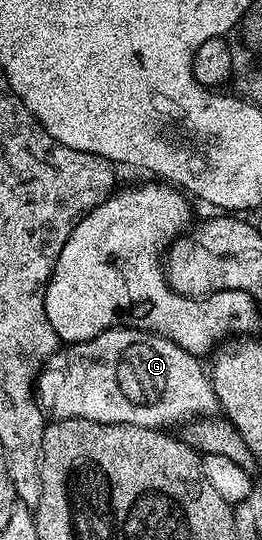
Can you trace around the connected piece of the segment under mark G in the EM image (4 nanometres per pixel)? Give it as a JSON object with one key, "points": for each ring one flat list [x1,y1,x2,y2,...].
{"points":[[130,326,110,328,91,340,72,344,66,350,67,357,62,354,52,356,37,377,37,403,52,421,92,420,167,430,172,427,170,424,182,425,196,418,211,418,220,411,210,375,204,365,203,368,199,365,202,364,200,357,181,350,181,346,154,332]]}

